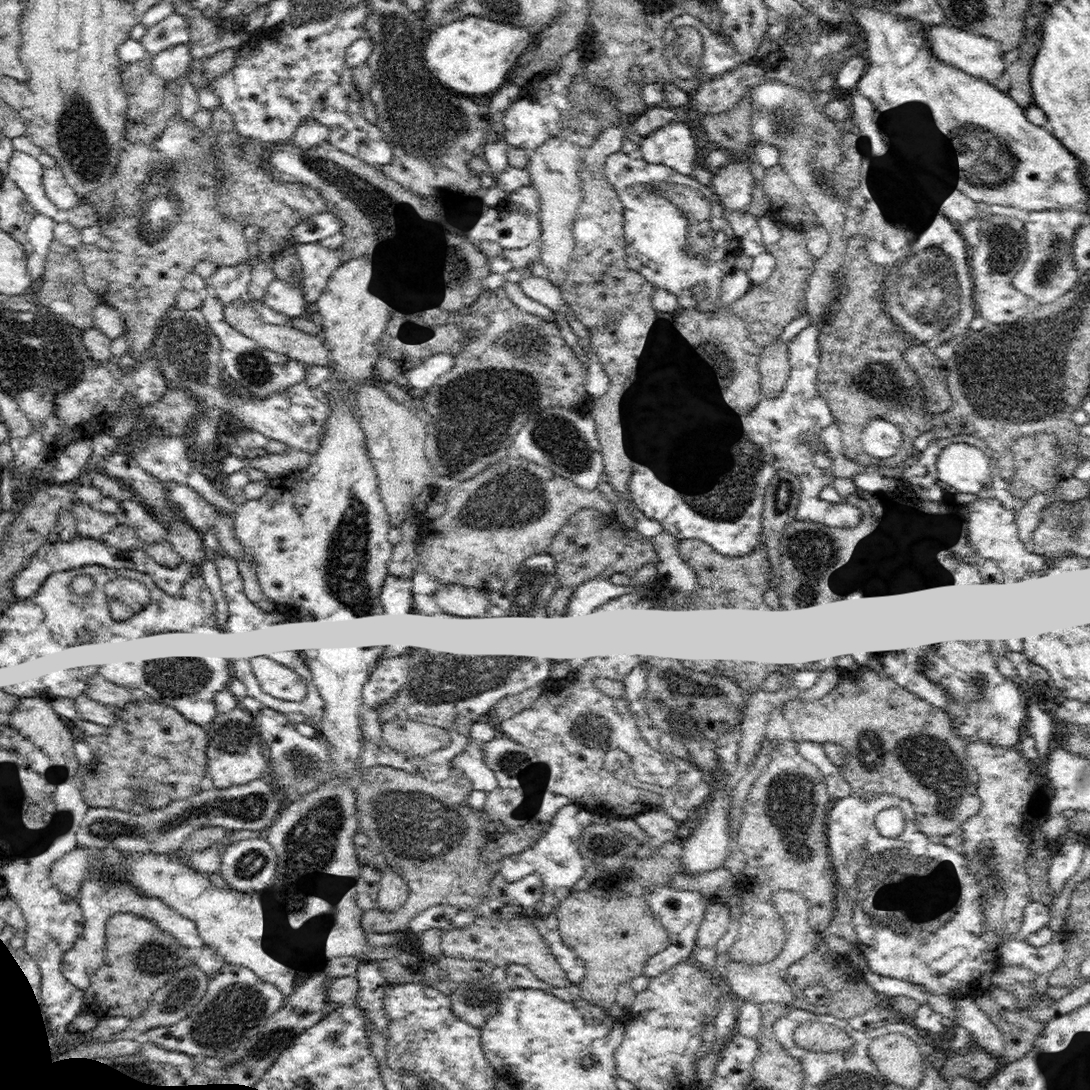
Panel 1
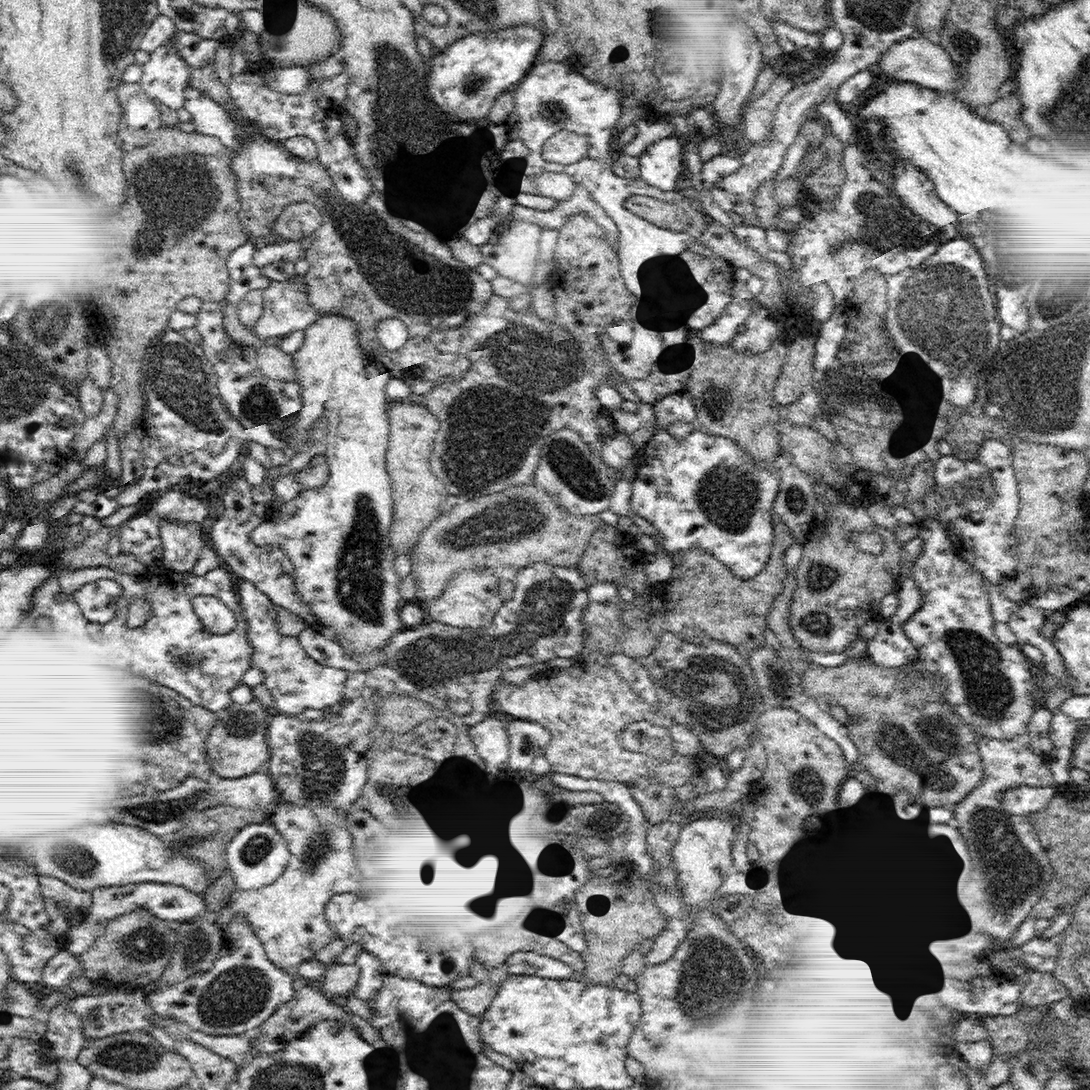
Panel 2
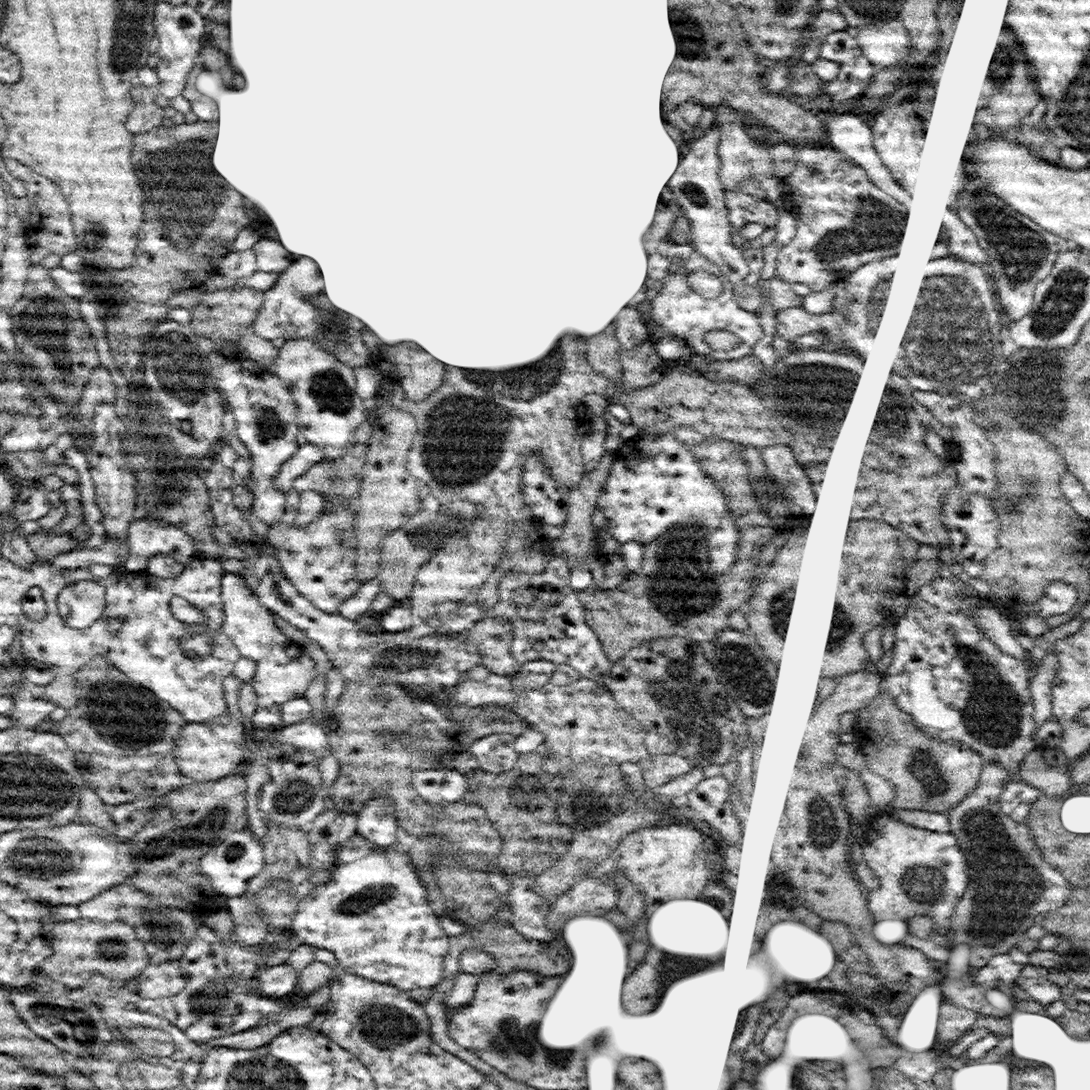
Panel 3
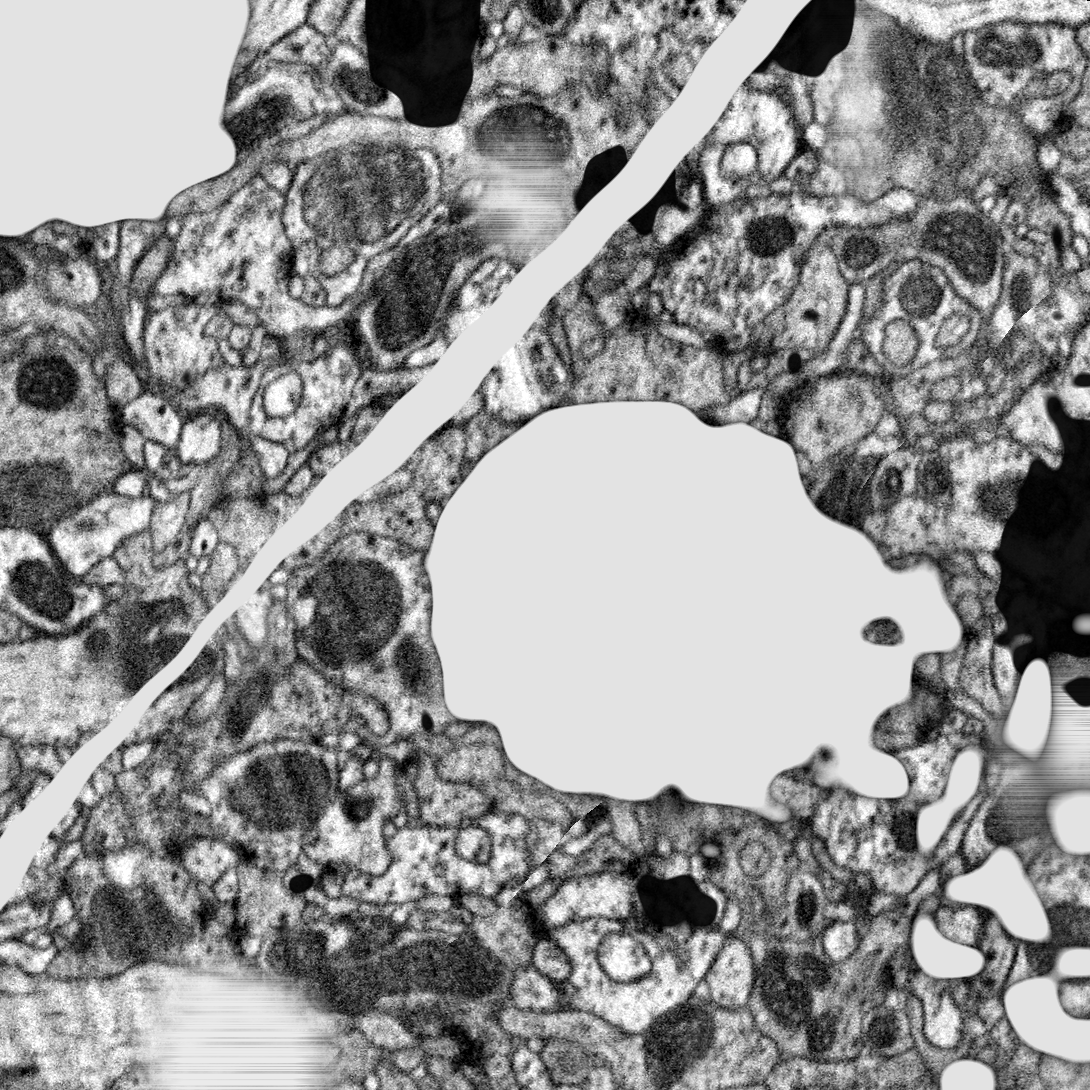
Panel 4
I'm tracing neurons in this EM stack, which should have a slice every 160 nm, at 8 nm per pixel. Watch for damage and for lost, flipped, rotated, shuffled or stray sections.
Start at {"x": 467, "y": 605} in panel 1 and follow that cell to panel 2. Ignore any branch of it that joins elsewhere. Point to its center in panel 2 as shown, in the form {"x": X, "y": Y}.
{"x": 472, "y": 600}

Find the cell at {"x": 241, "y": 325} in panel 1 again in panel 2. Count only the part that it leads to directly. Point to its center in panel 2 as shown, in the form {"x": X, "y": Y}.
{"x": 273, "y": 362}

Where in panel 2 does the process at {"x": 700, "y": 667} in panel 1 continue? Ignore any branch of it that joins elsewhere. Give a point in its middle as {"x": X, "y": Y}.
{"x": 705, "y": 599}

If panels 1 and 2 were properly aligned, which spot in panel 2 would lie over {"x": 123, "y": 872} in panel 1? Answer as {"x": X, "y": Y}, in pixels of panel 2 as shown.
{"x": 133, "y": 853}

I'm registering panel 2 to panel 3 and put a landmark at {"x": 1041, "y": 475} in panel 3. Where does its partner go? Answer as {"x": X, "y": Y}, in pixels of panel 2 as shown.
{"x": 1044, "y": 470}

